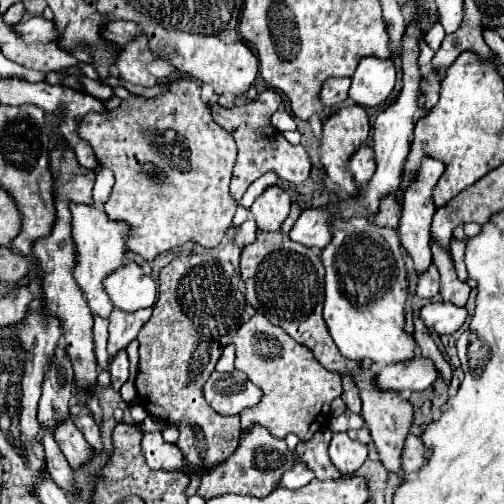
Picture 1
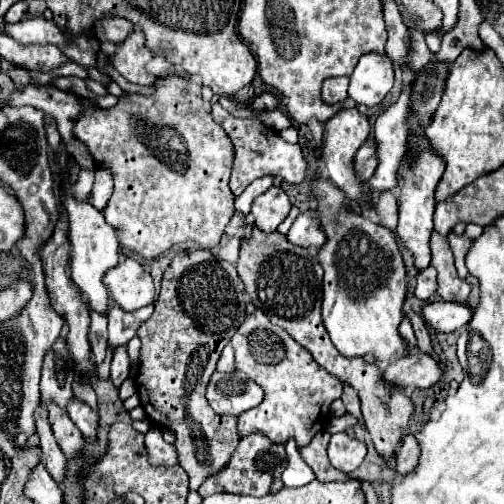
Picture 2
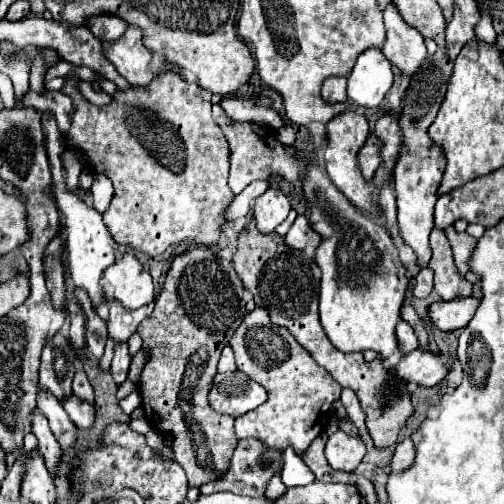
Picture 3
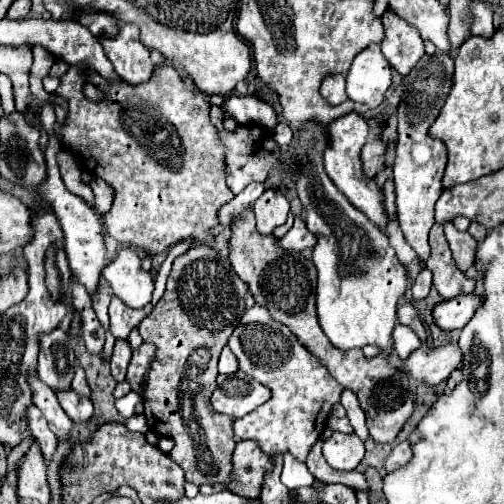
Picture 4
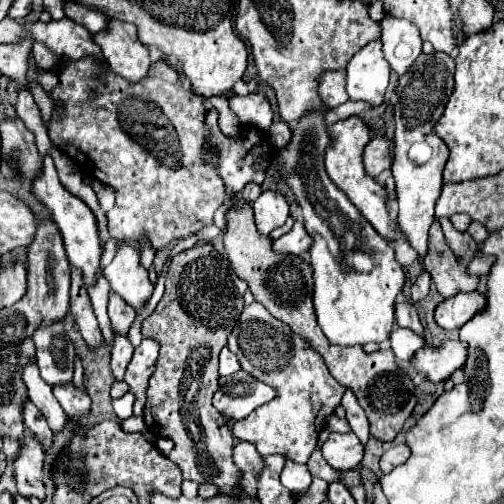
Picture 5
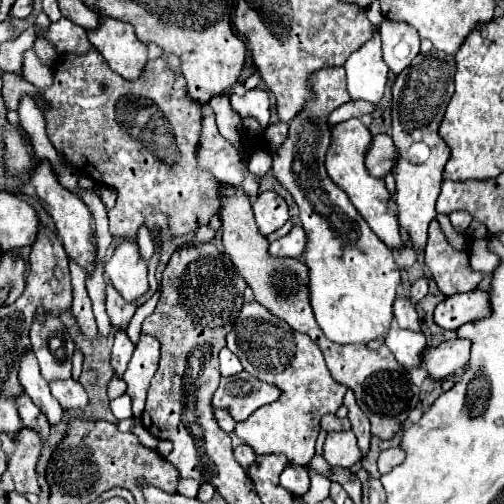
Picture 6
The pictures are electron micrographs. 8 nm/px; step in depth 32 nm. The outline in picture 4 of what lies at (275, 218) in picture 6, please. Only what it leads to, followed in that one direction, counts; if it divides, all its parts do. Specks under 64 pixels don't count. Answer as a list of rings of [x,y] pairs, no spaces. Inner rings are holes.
[[[266,190],[252,206],[256,214],[256,226],[260,234],[272,234],[272,230],[286,222],[290,204],[280,190]]]

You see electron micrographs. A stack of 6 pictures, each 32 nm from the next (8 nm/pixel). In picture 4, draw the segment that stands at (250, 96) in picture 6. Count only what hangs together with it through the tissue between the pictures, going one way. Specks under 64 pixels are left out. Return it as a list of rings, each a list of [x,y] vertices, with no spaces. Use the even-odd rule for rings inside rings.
[[[256,94],[248,96],[230,96],[226,100],[226,110],[240,124],[256,124],[262,130],[270,130],[278,124],[272,106]]]

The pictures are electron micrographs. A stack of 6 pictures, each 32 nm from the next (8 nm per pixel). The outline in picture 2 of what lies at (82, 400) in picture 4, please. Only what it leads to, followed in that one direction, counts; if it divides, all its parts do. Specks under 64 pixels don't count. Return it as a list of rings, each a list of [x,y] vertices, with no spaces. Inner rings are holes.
[[[76,398],[66,404],[66,412],[68,412],[70,420],[78,426],[78,430],[86,436],[86,440],[94,442],[96,424],[98,424],[98,414],[96,414],[86,402],[80,402],[80,400],[76,400]]]

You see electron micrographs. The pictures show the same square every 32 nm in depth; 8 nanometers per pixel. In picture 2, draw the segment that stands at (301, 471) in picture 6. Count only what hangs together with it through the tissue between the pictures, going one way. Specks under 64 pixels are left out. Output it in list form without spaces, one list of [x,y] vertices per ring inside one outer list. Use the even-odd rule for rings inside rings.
[[[290,438],[286,444],[286,456],[288,456],[288,466],[282,472],[282,482],[286,488],[298,488],[304,484],[310,484],[314,480],[314,474],[298,454],[296,443]]]

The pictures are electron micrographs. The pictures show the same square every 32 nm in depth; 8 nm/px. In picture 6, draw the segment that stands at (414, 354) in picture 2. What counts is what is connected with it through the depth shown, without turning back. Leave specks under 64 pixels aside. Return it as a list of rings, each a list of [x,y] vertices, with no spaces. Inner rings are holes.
[[[464,338],[442,342],[438,348],[430,348],[424,352],[422,368],[426,368],[428,374],[436,380],[450,376],[468,364],[470,348],[472,348],[472,342]]]

